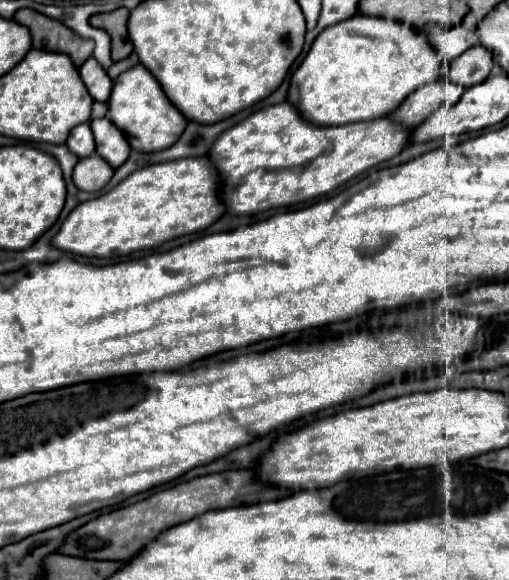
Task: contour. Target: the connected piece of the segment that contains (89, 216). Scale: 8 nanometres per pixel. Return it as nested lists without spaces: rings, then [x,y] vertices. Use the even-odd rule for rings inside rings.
[[[182,158],[144,166],[110,192],[78,204],[62,222],[52,246],[88,258],[130,256],[168,240],[206,230],[224,214],[218,200],[218,176],[208,158]]]

